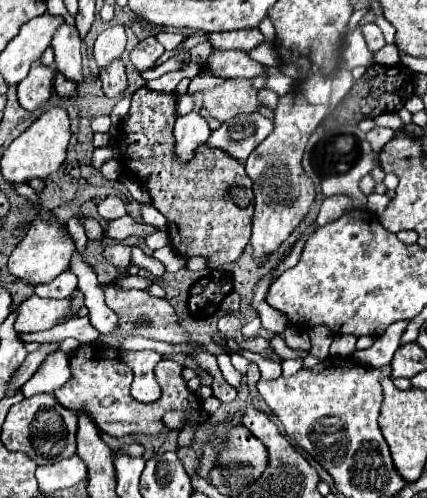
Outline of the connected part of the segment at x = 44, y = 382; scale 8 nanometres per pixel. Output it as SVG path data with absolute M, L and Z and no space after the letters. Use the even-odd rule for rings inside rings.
M54 352L50 354L36 370L36 374L22 386L22 394L24 398L34 396L38 392L54 392L58 390L58 386L62 386L64 382L68 382L71 378L70 364L68 364L70 356L64 352Z

